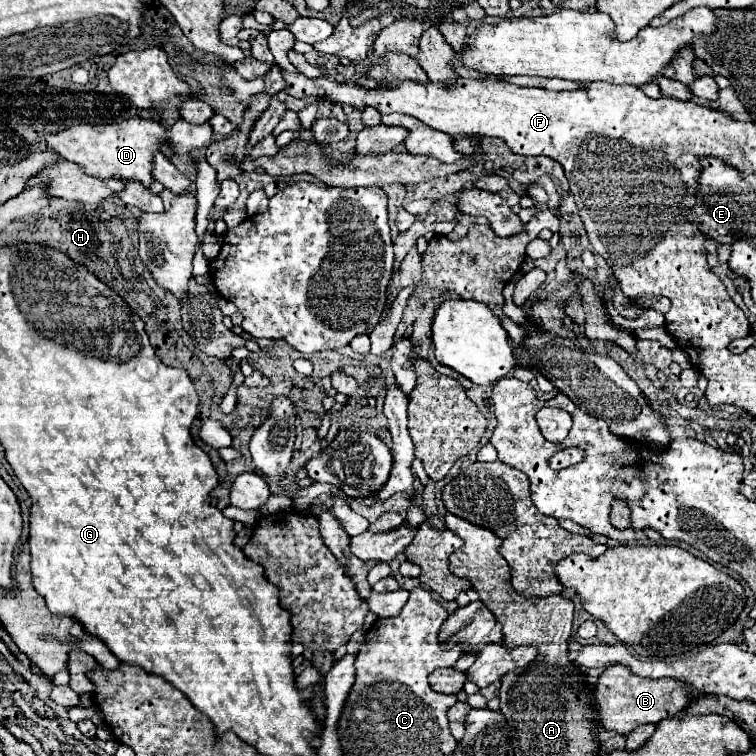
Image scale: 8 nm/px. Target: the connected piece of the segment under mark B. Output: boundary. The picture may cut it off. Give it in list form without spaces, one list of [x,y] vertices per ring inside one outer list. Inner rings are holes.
[[[612,664],[608,666],[598,684],[596,684],[596,698],[600,710],[600,724],[608,730],[616,730],[618,734],[630,734],[640,724],[658,724],[664,718],[676,716],[688,706],[690,686],[676,678],[642,678],[636,676],[628,666]]]

